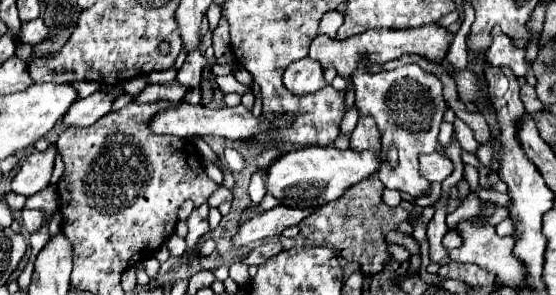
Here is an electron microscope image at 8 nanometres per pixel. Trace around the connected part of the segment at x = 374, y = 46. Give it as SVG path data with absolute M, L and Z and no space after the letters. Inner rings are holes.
M430 23L426 27L414 27L414 29L402 29L402 31L386 31L386 29L374 29L374 31L366 31L364 35L356 35L356 37L350 37L346 41L336 41L336 39L330 39L326 35L318 35L314 39L314 43L310 43L310 57L320 61L322 67L328 67L328 65L334 65L338 69L338 75L340 77L346 77L350 75L356 65L366 59L364 63L366 65L372 65L372 63L386 63L386 61L392 61L392 59L398 59L400 55L404 53L414 53L414 55L420 55L428 61L434 61L434 63L442 63L446 53L448 53L448 47L450 43L454 41L454 33L446 31L444 27L438 27L436 23Z

